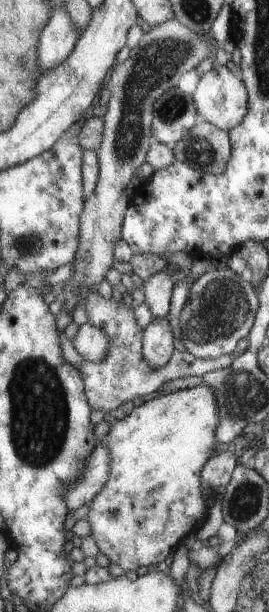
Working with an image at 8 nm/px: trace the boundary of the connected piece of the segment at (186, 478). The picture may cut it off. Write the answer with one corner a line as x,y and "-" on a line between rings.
196,386
156,396
142,406
135,407
126,418
117,420
105,437
106,448
110,452
108,480
87,505
86,520
99,553
134,575
152,564
164,562
164,558
172,552
172,546
177,550
180,540
186,534
194,533
198,520
206,518
207,502
200,484
200,472
214,454
216,426
218,404
210,386

